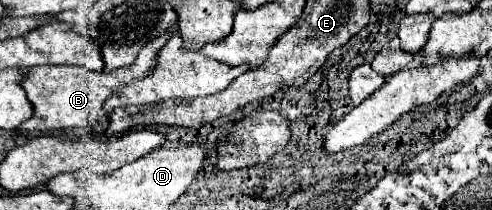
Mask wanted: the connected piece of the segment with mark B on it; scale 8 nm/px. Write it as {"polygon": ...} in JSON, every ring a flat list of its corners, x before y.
{"polygon":[[170,35,156,37,156,41,148,43,136,57,136,61,128,67,114,69,112,73,92,73,84,67,74,65,44,65,44,67,30,67,24,73,24,79,20,81,22,89,26,91,28,101,34,109,34,119,42,121,40,131,52,131,52,129,86,129,88,135,102,135,108,127,108,117,102,109,104,99,108,99,108,93,120,85,128,85,136,79,144,79,156,65,154,57,162,49]]}

